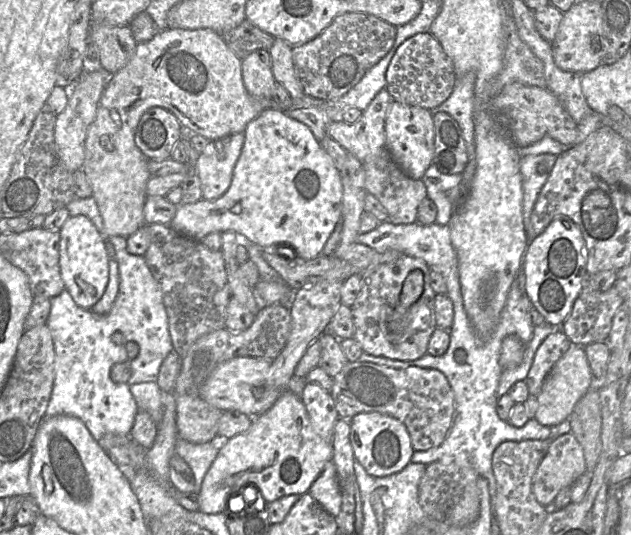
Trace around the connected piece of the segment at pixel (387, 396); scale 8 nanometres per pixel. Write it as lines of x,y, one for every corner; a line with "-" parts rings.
347,362
333,378
330,390
340,418
378,412
401,421
407,428
414,451
439,446
447,437
455,414
454,395
447,378
430,368
393,369
370,362

